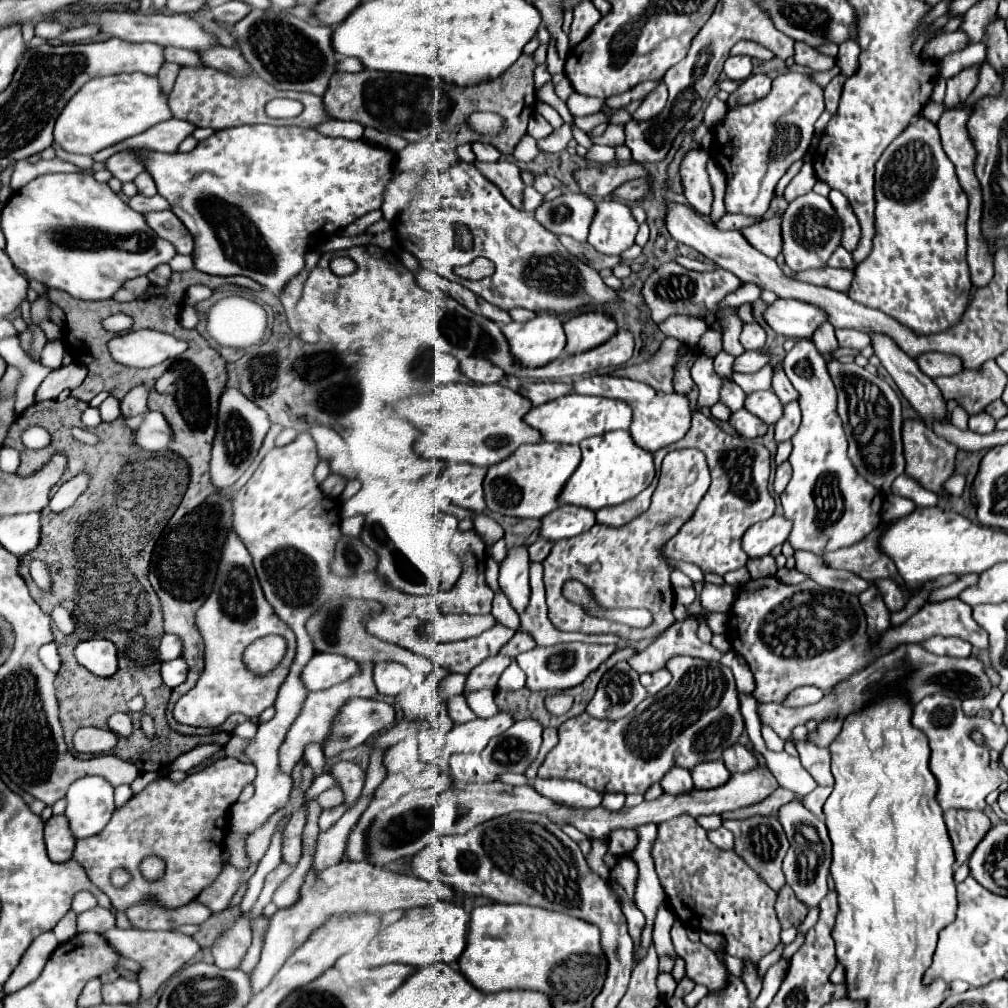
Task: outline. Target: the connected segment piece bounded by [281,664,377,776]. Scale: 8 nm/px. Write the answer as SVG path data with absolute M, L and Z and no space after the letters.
M359 664L359 674L355 674L355 678L345 680L329 690L323 692L313 692L307 696L307 700L301 706L301 714L297 716L297 720L293 722L293 726L289 728L289 734L285 736L285 742L281 744L281 770L285 770L285 774L291 776L293 766L299 762L299 758L303 756L303 746L307 742L321 742L325 738L325 734L329 732L329 724L331 718L337 714L337 710L341 708L341 704L351 698L351 696L361 696L361 698L375 698L377 696L377 688L373 686L373 666L361 666Z

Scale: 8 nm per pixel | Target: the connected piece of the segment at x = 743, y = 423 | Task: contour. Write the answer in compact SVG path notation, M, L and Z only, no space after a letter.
M745 408L737 410L731 414L729 418L729 424L737 430L739 436L743 438L759 438L767 432L767 424L761 422L757 416L753 416L751 412L747 412Z

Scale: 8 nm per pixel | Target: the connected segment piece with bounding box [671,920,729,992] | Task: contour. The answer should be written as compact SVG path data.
M675 920L671 928L671 938L677 956L687 962L687 976L697 984L709 988L709 992L719 992L729 984L729 970L719 960L715 952L711 952L701 942L691 942L685 934L685 926L681 920Z

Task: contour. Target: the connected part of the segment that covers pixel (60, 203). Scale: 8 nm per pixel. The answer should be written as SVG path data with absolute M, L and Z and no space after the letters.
M83 172L77 174L45 174L33 178L17 190L1 212L1 228L7 238L5 252L13 266L23 270L27 278L45 284L47 288L61 289L81 300L109 300L131 278L145 276L161 264L169 264L177 254L171 242L157 238L145 216L131 210L109 184L97 182Z

